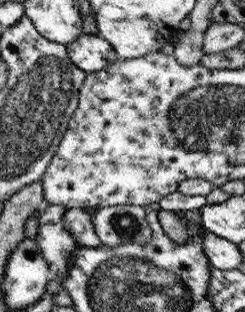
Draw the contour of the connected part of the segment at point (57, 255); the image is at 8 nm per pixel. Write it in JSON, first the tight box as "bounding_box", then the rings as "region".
{"bounding_box":[34,203,78,278],"region":[[[45,203],[39,208],[38,231],[34,240],[54,278],[61,277],[66,272],[67,264],[71,263],[69,256],[78,247],[61,223],[66,209],[63,204]]]}

